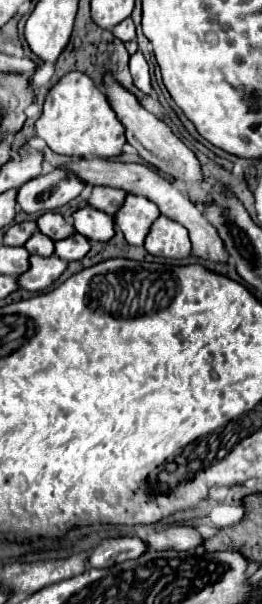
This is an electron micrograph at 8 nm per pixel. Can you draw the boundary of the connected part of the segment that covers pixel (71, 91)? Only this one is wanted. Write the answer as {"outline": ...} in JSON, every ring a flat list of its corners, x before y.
{"outline":[[77,70,61,76,59,82,49,90,35,128,37,136,43,138,53,152,67,156,113,158,121,154,125,144,123,124,111,110,105,94,87,74]]}

